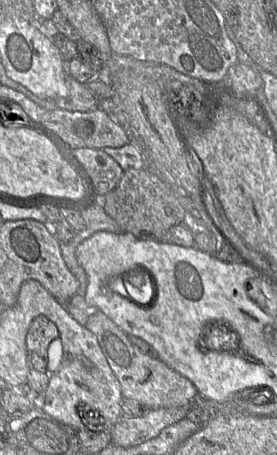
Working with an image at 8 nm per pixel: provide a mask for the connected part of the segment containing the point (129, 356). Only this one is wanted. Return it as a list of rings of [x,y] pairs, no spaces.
[[[101,310],[92,314],[85,327],[97,338],[113,373],[117,377],[125,399],[134,399],[150,409],[190,406],[199,394],[191,381],[169,368],[159,358],[152,358],[136,347],[127,333],[120,329]]]

